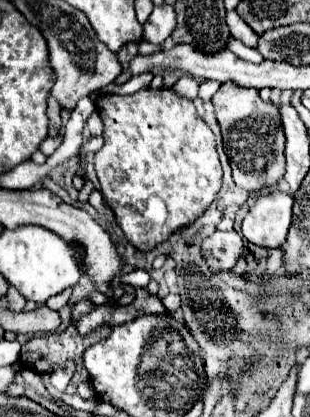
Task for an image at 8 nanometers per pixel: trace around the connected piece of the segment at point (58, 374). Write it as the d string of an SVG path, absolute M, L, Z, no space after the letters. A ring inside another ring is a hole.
M68 363L68 367L66 367L64 371L54 371L54 373L50 373L50 383L52 383L52 387L56 387L58 391L64 391L66 385L70 383L70 379L72 379L72 373L74 373L74 363Z

